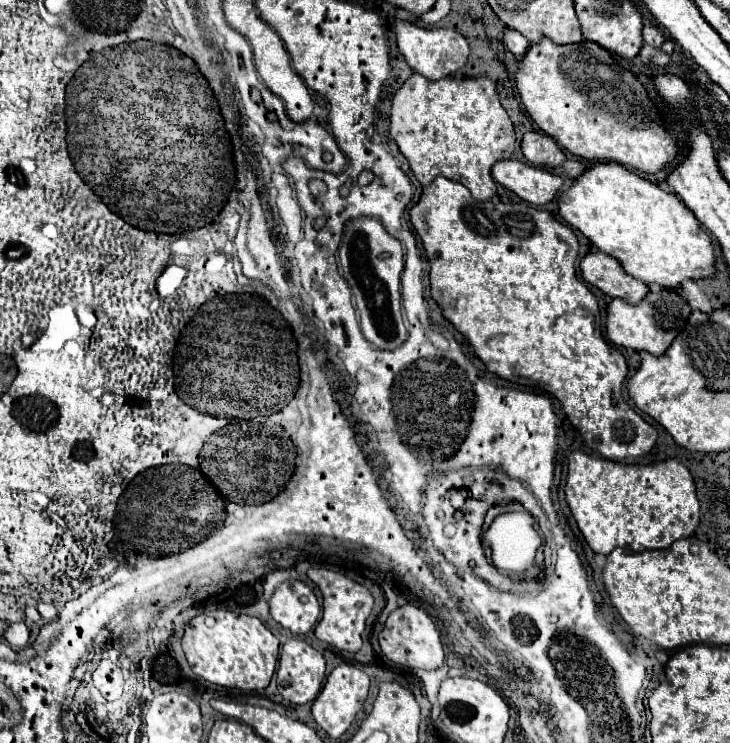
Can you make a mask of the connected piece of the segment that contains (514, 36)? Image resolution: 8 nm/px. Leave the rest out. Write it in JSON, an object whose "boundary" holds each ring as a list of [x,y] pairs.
{"boundary":[[[506,27],[506,29],[504,29],[504,45],[506,45],[516,57],[522,57],[530,43],[528,43],[528,39],[526,39],[522,33],[518,33],[516,29]]]}

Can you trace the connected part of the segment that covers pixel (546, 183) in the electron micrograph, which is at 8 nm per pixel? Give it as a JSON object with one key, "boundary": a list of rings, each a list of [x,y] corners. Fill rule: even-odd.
{"boundary":[[[516,159],[498,161],[492,167],[492,177],[532,205],[550,203],[562,187],[558,175]]]}

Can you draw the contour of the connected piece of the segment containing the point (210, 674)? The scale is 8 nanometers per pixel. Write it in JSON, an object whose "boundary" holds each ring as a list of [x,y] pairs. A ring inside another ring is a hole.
{"boundary":[[[216,609],[212,613],[196,615],[186,625],[182,649],[192,671],[202,679],[222,687],[258,691],[270,685],[270,679],[278,663],[280,641],[264,627],[264,623],[258,617]]]}

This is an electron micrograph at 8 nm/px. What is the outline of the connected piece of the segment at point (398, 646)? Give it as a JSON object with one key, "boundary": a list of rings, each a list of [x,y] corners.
{"boundary":[[[404,605],[390,613],[384,629],[380,631],[380,647],[382,653],[396,665],[410,669],[438,669],[444,665],[444,647],[440,641],[440,633],[432,619],[414,605]]]}

